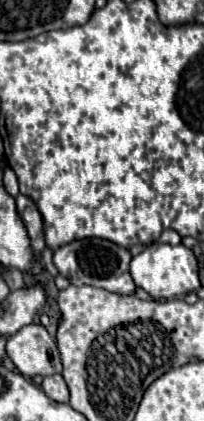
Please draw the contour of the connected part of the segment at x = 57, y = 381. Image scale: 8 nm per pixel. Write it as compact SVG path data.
M60 374L46 376L42 382L42 390L46 392L48 398L52 398L56 402L68 402L68 386Z

